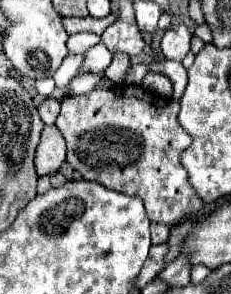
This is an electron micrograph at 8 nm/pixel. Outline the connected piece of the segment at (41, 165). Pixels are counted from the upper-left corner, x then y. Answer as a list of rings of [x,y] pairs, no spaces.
[[[45,126],[37,144],[35,168],[39,176],[57,172],[65,162],[65,140],[55,126]]]

